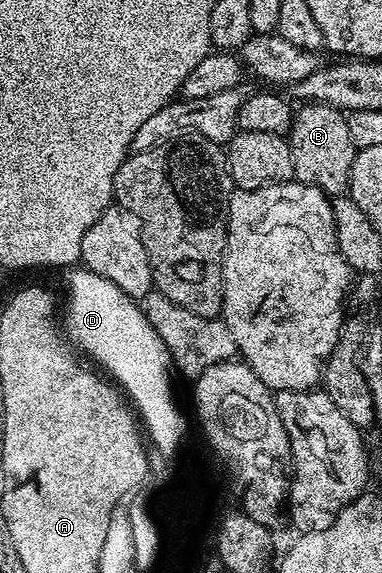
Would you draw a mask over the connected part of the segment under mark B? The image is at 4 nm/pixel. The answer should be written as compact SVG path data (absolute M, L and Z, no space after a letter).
M311 102L295 114L288 132L288 142L294 162L294 179L307 187L318 187L327 196L338 197L350 183L350 170L354 167L356 148L352 133L348 133L346 115L339 108Z

